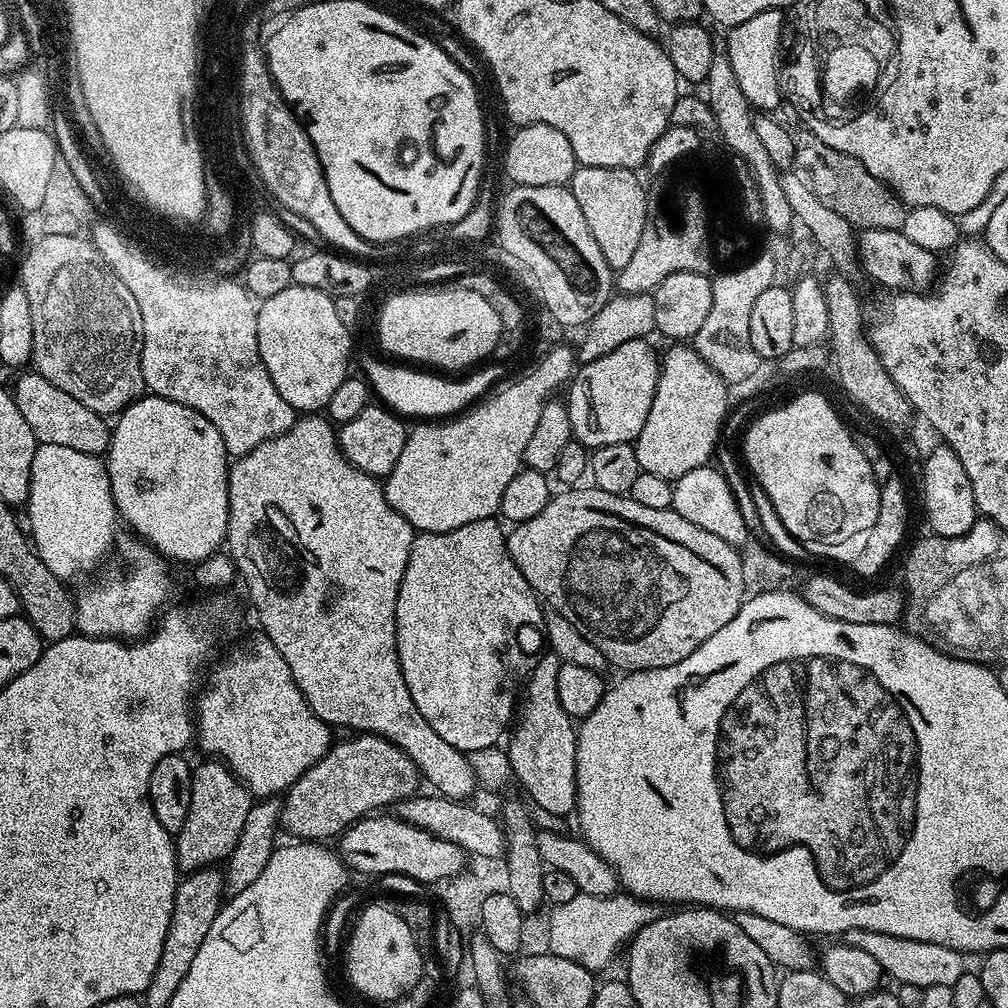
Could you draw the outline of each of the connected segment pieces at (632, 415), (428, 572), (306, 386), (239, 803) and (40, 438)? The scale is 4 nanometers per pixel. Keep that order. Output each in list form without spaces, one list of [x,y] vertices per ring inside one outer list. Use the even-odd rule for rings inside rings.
[[[647,339],[626,342],[618,350],[610,350],[610,354],[577,367],[566,388],[566,403],[573,437],[585,448],[614,446],[614,442],[632,444],[642,434],[650,402],[654,402],[661,362],[658,352],[656,356],[648,343]]]
[[[495,519],[479,520],[470,522],[466,526],[458,526],[458,530],[421,532],[413,535],[410,558],[406,562],[406,574],[402,574],[396,603],[396,649],[398,650],[398,662],[402,666],[402,678],[406,678],[406,690],[410,690],[410,698],[414,698],[414,706],[418,706],[418,714],[422,714],[422,718],[426,718],[426,722],[430,722],[430,727],[444,741],[450,742],[450,746],[454,746],[465,754],[497,747],[501,743],[500,735],[504,731],[505,733],[509,731],[514,720],[514,709],[518,704],[518,693],[528,680],[534,663],[533,657],[528,657],[520,649],[520,640],[516,635],[527,624],[539,625],[542,620],[542,601],[530,586],[530,582],[526,582],[522,570],[518,570],[514,558],[508,553],[505,529],[500,529],[496,523]]]
[[[293,284],[291,288],[282,290],[282,294],[274,294],[274,298],[263,301],[259,305],[258,318],[258,354],[262,354],[262,362],[266,362],[266,370],[270,370],[270,378],[274,386],[278,386],[278,394],[290,402],[300,414],[316,414],[327,409],[334,390],[342,386],[342,382],[350,374],[348,355],[352,352],[353,333],[338,318],[338,310],[334,310],[333,297],[322,290],[310,290],[306,286]]]
[[[218,760],[205,761],[193,769],[190,814],[186,814],[182,830],[174,836],[176,863],[184,874],[227,861],[238,842],[238,834],[242,834],[246,814],[250,814],[254,803],[252,793],[229,771],[226,764]]]
[[[28,370],[13,383],[12,393],[22,418],[33,430],[37,443],[56,446],[67,446],[72,450],[79,450],[92,455],[107,453],[111,440],[111,427],[109,423],[82,402],[71,397],[53,383],[42,378],[39,372]],[[29,371],[29,372],[28,372]],[[28,372],[28,373],[27,373]],[[15,384],[15,386],[14,386]]]

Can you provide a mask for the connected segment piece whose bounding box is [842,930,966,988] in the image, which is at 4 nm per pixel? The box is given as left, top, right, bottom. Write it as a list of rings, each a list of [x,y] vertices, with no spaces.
[[[854,930],[846,932],[842,937],[843,943],[853,944],[858,950],[866,950],[878,962],[881,973],[894,980],[897,985],[909,984],[925,988],[926,986],[954,986],[958,978],[966,971],[965,953],[950,950],[950,946],[938,946],[934,942],[918,942],[910,938],[898,938],[890,934],[863,932]]]

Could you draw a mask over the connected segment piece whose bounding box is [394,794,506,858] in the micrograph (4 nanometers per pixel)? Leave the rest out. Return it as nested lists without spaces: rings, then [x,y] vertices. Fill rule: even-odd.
[[[439,794],[431,795],[407,796],[405,800],[398,801],[394,806],[394,815],[410,826],[418,826],[430,834],[446,838],[448,842],[454,842],[454,846],[461,848],[469,857],[505,855],[506,832],[497,817],[495,820],[490,813],[483,812],[480,808],[471,808],[471,803],[463,800],[451,800],[449,796]]]

